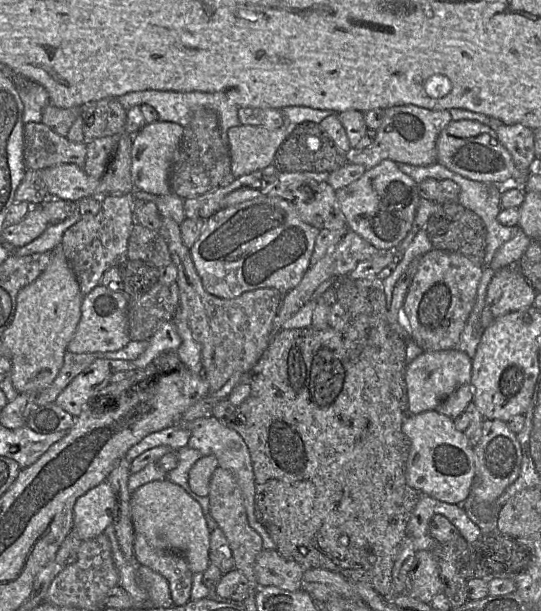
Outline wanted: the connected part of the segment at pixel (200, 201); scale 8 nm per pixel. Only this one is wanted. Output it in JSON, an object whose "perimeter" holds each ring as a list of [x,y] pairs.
{"perimeter":[[[262,171],[252,172],[252,175],[243,175],[226,187],[217,187],[203,195],[184,199],[184,214],[186,218],[200,218],[207,220],[218,212],[223,198],[229,193],[261,179]]]}

